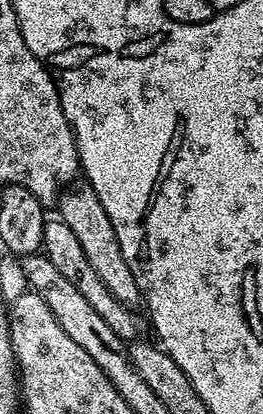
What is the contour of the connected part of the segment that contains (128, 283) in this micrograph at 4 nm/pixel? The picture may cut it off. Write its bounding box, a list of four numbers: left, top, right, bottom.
[58,180,141,308]

